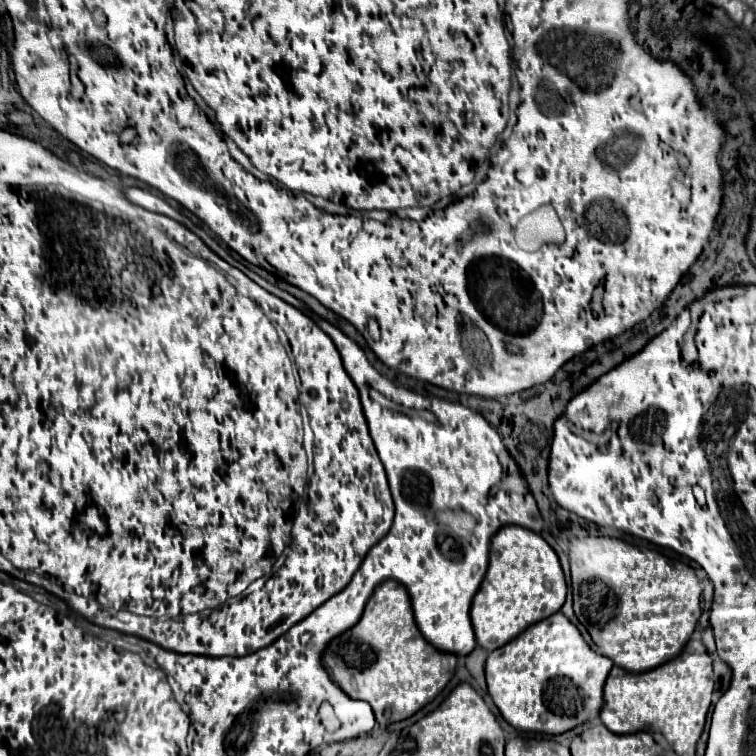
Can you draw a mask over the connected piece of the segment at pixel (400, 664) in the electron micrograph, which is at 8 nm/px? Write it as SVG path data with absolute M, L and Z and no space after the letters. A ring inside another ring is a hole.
M388 579L374 589L362 619L342 637L330 641L324 651L324 667L332 681L352 699L368 701L380 725L412 717L430 703L450 681L456 655L428 643L414 623L410 595L400 581Z

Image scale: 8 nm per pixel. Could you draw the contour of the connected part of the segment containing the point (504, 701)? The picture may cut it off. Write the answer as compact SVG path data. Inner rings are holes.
M556 613L548 619L542 619L522 631L504 647L488 653L486 659L486 685L494 705L500 709L502 717L514 727L522 731L538 731L538 733L566 733L574 727L588 729L596 719L600 709L604 707L602 687L612 669L612 661L604 655L598 655L584 641L576 625L572 625L562 613Z

